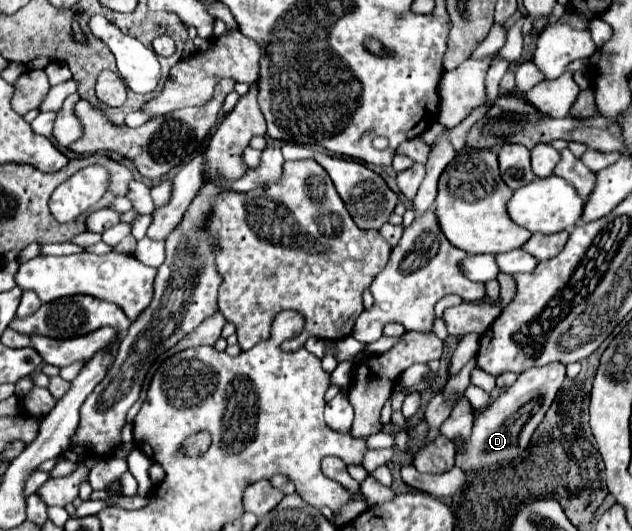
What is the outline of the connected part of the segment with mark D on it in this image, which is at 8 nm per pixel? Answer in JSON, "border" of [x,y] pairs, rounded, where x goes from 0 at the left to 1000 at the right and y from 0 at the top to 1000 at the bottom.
{"border":[[[869,684],[859,691],[843,691],[837,699],[828,699],[805,733],[793,736],[774,766],[767,766],[752,782],[742,823],[717,827],[723,846],[720,879],[726,879],[733,891],[745,891],[767,879],[809,872],[828,861],[850,800],[859,793],[866,770],[872,766],[891,714],[894,714],[891,684]]]}

